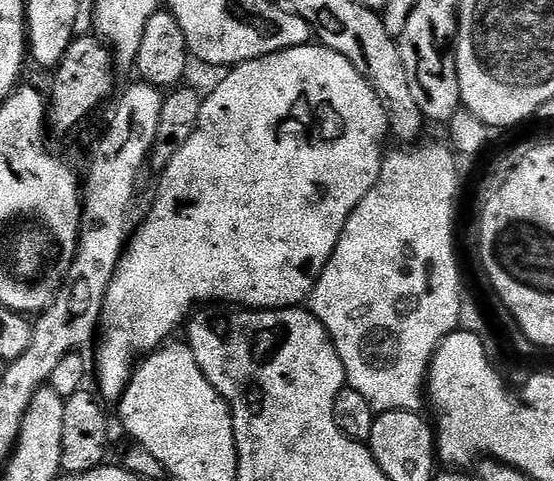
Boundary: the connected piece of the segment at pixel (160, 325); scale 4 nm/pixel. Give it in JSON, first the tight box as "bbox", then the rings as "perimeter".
{"bbox":[93,43,385,402],"perimeter":[[[308,43],[258,57],[244,65],[236,65],[228,73],[231,74],[211,94],[203,97],[201,115],[197,119],[193,135],[189,135],[185,147],[181,147],[181,151],[173,155],[173,163],[161,170],[160,177],[163,178],[159,181],[155,202],[152,203],[147,218],[140,223],[139,230],[130,234],[127,248],[124,249],[117,271],[109,283],[101,324],[97,330],[99,350],[95,353],[95,361],[93,357],[93,377],[99,380],[97,393],[104,402],[114,402],[123,396],[140,360],[160,348],[170,338],[167,336],[190,318],[196,307],[203,307],[208,303],[226,303],[231,307],[249,309],[290,309],[302,306],[310,298],[321,271],[329,263],[341,239],[341,231],[345,231],[349,215],[353,215],[357,203],[365,199],[365,195],[379,178],[385,156],[385,118],[381,99],[375,97],[373,87],[369,87],[369,83],[360,78],[349,59],[345,59],[345,55],[337,55],[337,51],[318,43]]]}

